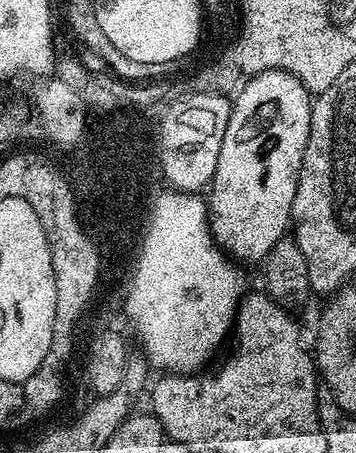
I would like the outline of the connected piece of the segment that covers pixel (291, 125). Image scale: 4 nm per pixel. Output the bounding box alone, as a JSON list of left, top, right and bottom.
[206,70,313,264]

